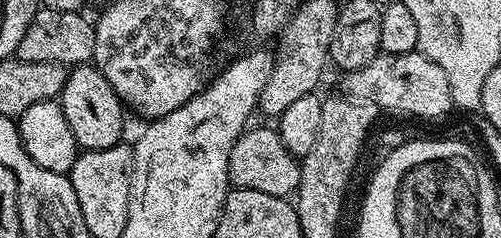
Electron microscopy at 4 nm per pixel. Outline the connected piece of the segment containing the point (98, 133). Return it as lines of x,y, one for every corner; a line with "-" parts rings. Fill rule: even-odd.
80,63
77,69
68,69
68,78
59,95
62,115
74,131
77,146
84,151
106,151
106,147
121,144
124,138
124,113
126,106
120,96
106,83
106,75
98,71
95,64

